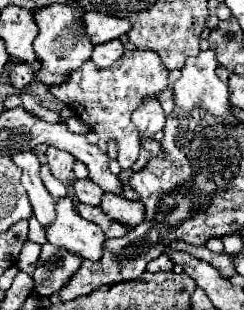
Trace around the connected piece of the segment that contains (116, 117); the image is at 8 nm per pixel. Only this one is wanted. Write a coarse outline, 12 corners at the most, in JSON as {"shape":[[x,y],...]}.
{"shape":[[124,51],[110,69],[86,61],[52,95],[130,169],[130,115],[168,87],[156,51]]}

